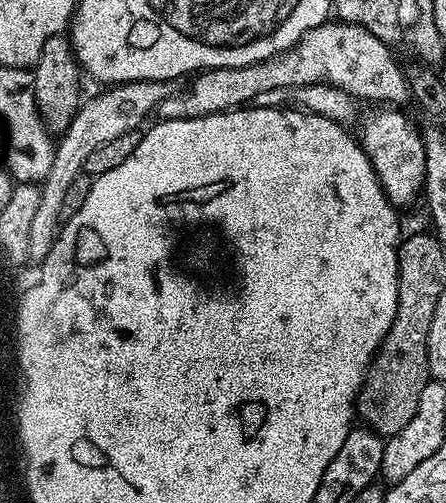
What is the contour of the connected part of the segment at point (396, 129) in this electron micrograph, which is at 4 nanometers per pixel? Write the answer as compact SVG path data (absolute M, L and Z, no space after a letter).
M377 108L362 124L359 141L389 203L394 208L402 208L420 199L425 189L425 140L422 131L417 131L397 110L400 109Z

